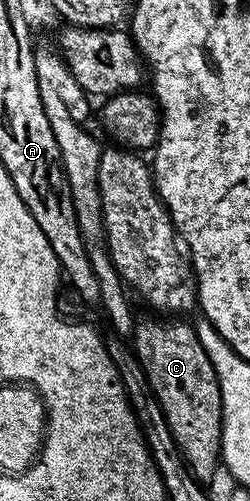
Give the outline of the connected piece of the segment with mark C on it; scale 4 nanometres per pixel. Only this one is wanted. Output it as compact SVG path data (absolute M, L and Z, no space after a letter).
M173 317L170 318L173 319L170 321L170 323L164 323L164 321L161 320L164 318L153 318L157 319L145 319L143 321L140 320L140 322L136 324L136 327L133 331L133 336L131 338L131 347L136 354L137 360L141 362L141 367L145 371L145 376L149 382L149 387L155 393L155 397L163 409L165 420L171 429L173 440L175 441L177 450L181 453L181 457L187 468L188 474L192 475L198 483L202 485L208 485L208 483L212 481L213 474L216 473L217 467L219 471L219 464L221 463L221 410L223 409L223 397L221 396L221 390L219 389L219 377L215 373L215 365L211 365L211 357L207 357L207 349L203 349L203 345L199 341L199 337L197 336L194 324L192 322L180 323L180 321L177 320L180 318Z

